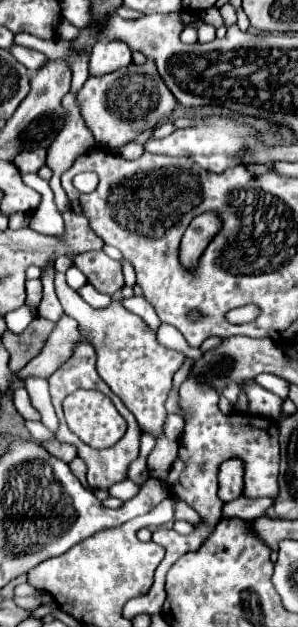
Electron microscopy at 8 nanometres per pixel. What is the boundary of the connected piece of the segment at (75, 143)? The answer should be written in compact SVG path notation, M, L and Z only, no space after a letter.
M68 93L62 99L62 107L68 113L66 123L58 131L56 139L48 147L48 155L46 155L46 165L53 171L49 185L54 193L54 201L60 213L70 209L70 201L61 186L60 175L66 169L70 169L70 165L76 161L76 157L80 157L82 153L88 153L92 147L96 147L96 141L94 141L92 133L86 129L72 93Z

